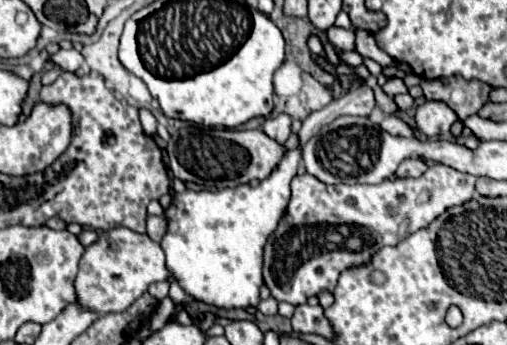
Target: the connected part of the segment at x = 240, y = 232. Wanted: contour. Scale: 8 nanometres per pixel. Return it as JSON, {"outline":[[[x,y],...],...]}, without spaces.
{"outline":[[[361,86],[353,92],[347,92],[333,100],[329,106],[311,112],[299,130],[299,144],[281,158],[273,172],[261,180],[257,186],[241,184],[235,188],[223,190],[185,190],[175,194],[169,208],[163,212],[167,220],[167,232],[161,238],[161,248],[167,256],[167,270],[183,292],[199,302],[211,304],[215,308],[257,308],[259,288],[263,286],[263,248],[269,234],[275,232],[279,220],[283,218],[289,204],[289,182],[297,174],[297,164],[301,160],[301,150],[311,136],[319,132],[323,124],[351,114],[351,116],[369,116],[375,108],[373,90]]]}

